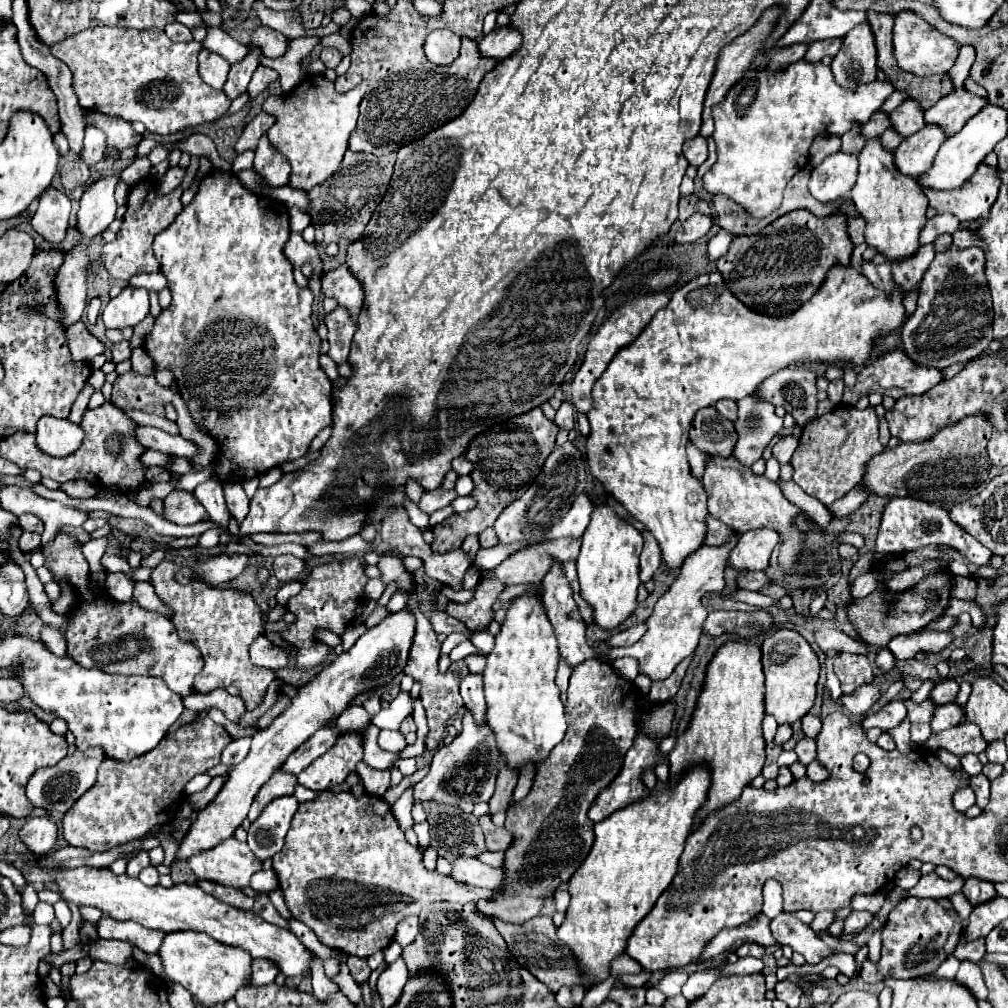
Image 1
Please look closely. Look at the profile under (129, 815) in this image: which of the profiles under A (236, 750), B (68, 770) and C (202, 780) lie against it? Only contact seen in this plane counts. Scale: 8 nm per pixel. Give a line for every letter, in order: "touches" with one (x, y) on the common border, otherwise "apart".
A: touches (224, 749)
B: touches (88, 789)
C: touches (189, 781)

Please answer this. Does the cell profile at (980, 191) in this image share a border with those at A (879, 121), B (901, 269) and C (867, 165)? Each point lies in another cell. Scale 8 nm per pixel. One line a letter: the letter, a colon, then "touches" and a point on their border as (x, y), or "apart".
A: apart
B: apart
C: touches (926, 196)

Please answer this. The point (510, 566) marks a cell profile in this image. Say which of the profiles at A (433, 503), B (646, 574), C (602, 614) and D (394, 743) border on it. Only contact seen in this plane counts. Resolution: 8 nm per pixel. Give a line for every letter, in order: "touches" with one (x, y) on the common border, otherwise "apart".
A: apart
B: apart
C: touches (580, 548)
D: apart

